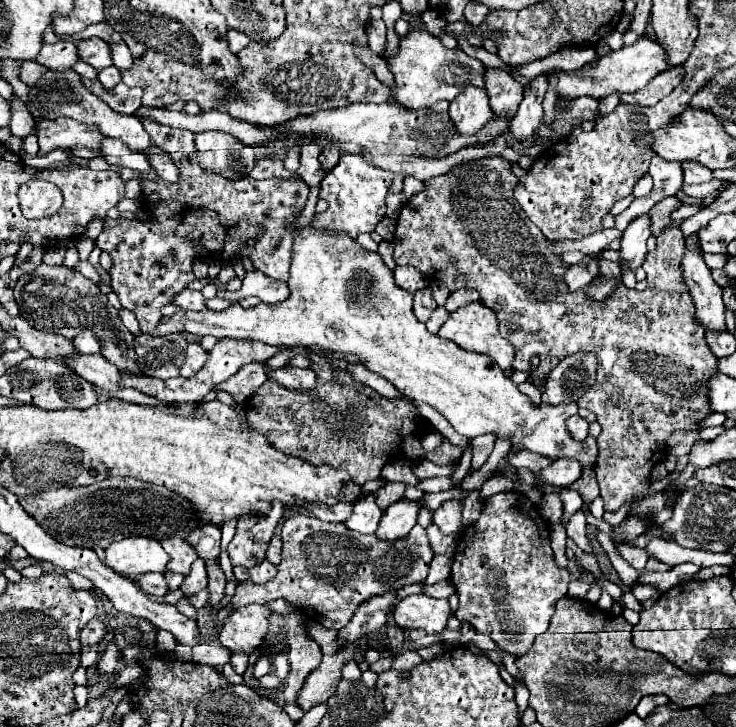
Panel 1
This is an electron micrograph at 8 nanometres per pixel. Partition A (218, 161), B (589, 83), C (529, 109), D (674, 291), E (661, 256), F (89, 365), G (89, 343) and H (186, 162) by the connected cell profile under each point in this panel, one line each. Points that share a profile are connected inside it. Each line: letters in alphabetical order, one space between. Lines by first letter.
A
B
C
D E
F
G
H

